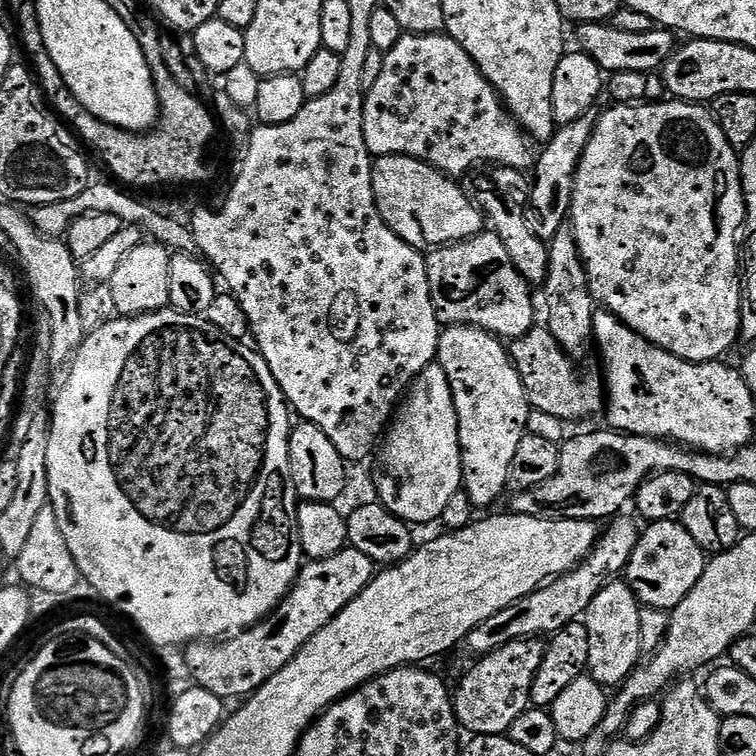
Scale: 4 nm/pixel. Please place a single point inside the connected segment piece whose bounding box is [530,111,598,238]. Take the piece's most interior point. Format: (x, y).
(553, 190)

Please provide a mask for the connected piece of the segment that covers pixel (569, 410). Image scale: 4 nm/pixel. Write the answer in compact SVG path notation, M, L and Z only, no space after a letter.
M534 326L524 336L511 341L507 350L528 391L528 403L542 414L550 414L563 422L588 420L605 411L606 385L599 375L580 376L577 365L558 346L554 334L546 326Z

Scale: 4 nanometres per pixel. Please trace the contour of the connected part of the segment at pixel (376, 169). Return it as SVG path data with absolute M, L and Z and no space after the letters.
M382 156L373 163L372 181L374 182L374 198L386 226L394 230L411 248L431 250L445 244L456 244L459 240L468 240L479 232L485 231L486 217L476 207L475 199L459 188L457 181L445 172L439 172L421 160L409 156Z

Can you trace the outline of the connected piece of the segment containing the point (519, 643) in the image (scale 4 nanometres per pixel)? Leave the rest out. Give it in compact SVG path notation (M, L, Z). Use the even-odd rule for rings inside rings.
M540 638L515 640L475 661L476 665L461 678L460 685L454 688L456 722L465 733L472 736L503 736L507 733L514 718L518 718L532 704L532 683L538 674L538 666L542 666L545 647L545 641Z

